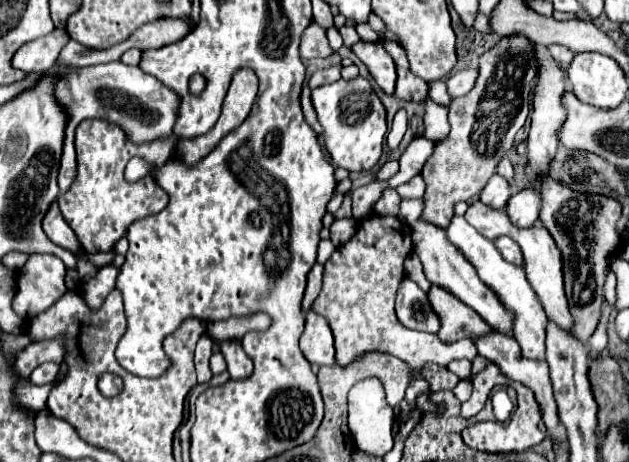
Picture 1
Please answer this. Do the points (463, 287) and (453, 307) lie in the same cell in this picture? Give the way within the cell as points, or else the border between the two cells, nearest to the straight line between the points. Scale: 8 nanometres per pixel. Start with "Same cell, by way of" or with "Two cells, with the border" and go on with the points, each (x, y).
Two cells, with the border (432, 285), (446, 288), (446, 291), (451, 292), (461, 302), (471, 307), (479, 316), (483, 317), (483, 320), (489, 323), (492, 331)

